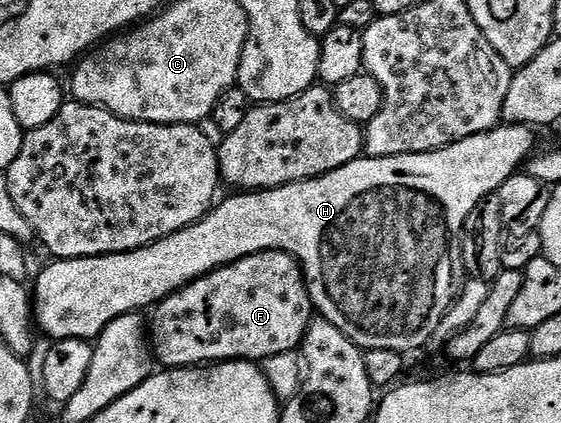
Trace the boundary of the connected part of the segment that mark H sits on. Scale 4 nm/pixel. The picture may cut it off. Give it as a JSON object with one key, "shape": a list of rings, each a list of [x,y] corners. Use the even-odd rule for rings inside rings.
{"shape":[[[499,124],[488,132],[480,132],[476,136],[468,136],[468,140],[460,140],[456,144],[448,144],[439,150],[424,152],[423,154],[401,154],[391,158],[372,158],[363,156],[354,162],[344,164],[344,168],[336,168],[319,178],[309,178],[303,182],[293,182],[277,186],[271,190],[255,190],[253,192],[234,192],[231,198],[223,197],[199,222],[176,232],[172,236],[162,238],[150,246],[139,250],[130,250],[127,254],[102,254],[98,258],[67,258],[65,260],[51,261],[51,266],[46,266],[38,274],[38,283],[32,286],[33,321],[37,329],[51,340],[60,338],[85,338],[97,339],[103,328],[112,320],[116,320],[125,314],[145,311],[145,306],[153,307],[162,302],[170,294],[197,278],[203,278],[213,270],[219,270],[222,266],[232,264],[249,254],[264,252],[265,250],[283,250],[288,252],[301,262],[302,271],[306,277],[306,287],[310,293],[310,299],[315,311],[325,322],[330,322],[344,336],[351,338],[363,351],[376,349],[390,349],[399,352],[406,350],[421,351],[426,341],[436,332],[436,326],[443,320],[450,310],[464,282],[464,267],[462,265],[462,229],[468,220],[468,216],[484,199],[491,197],[512,175],[519,173],[520,167],[535,153],[535,131],[529,126],[511,126]]]}

